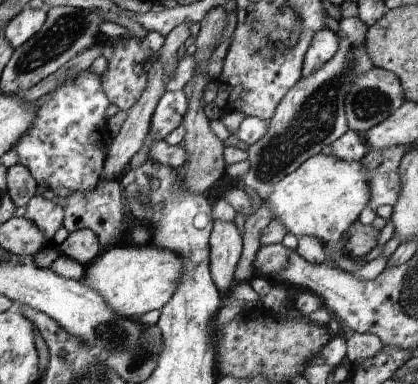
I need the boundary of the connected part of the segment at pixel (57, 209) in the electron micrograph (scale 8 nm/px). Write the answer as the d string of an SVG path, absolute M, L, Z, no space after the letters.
M34 195L28 201L25 217L42 230L48 241L52 241L56 230L64 224L64 207L57 205L52 199Z

